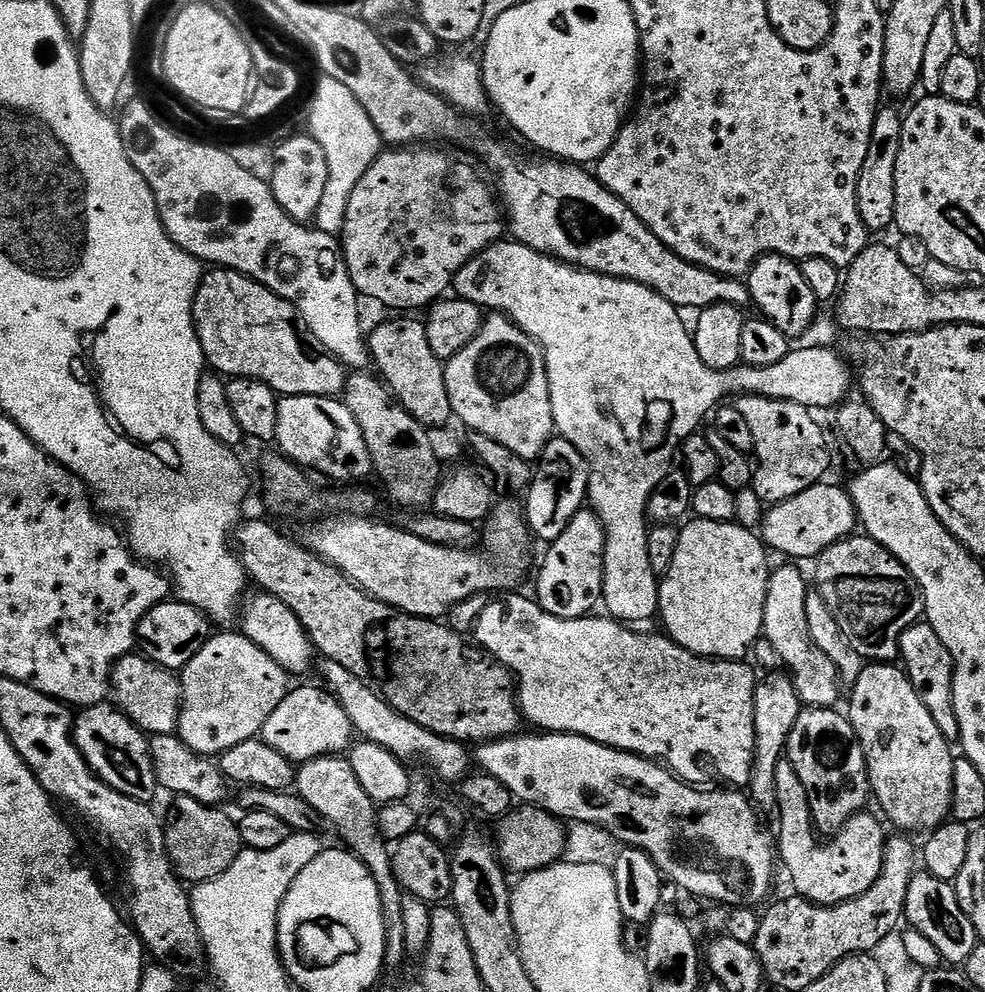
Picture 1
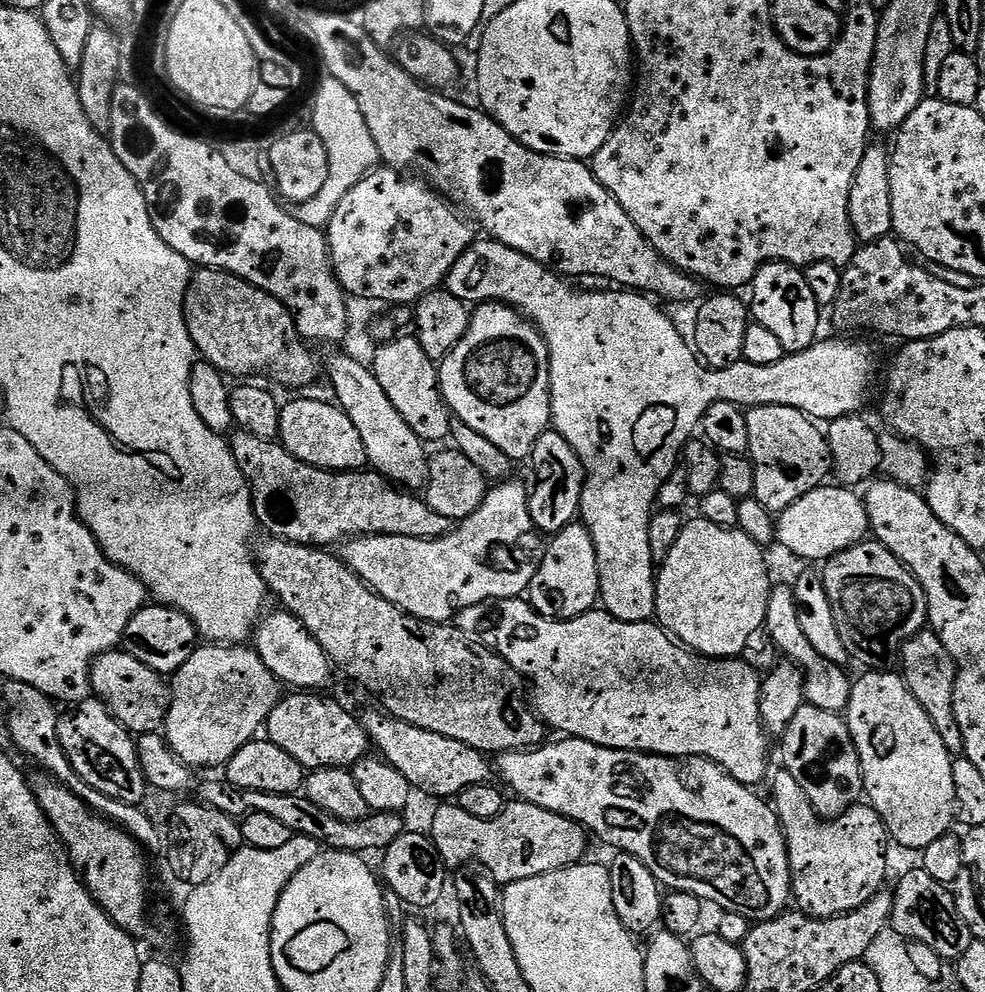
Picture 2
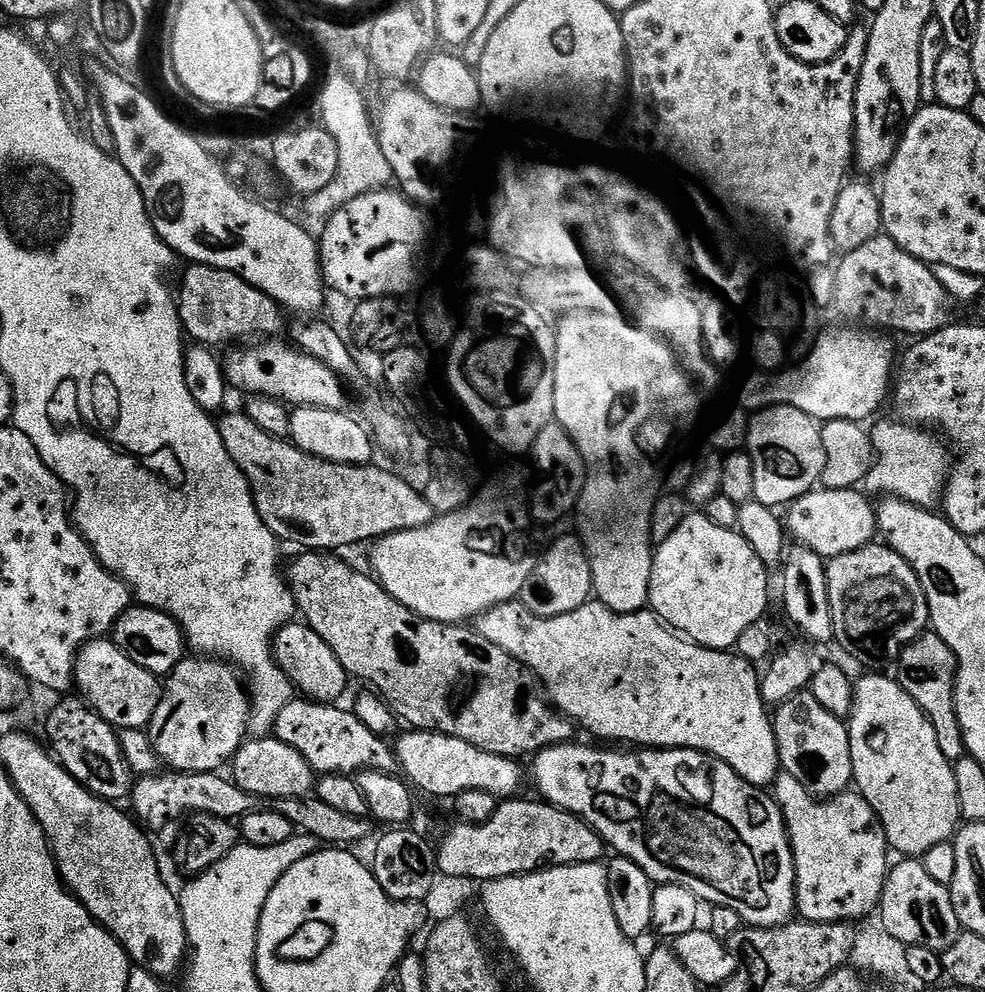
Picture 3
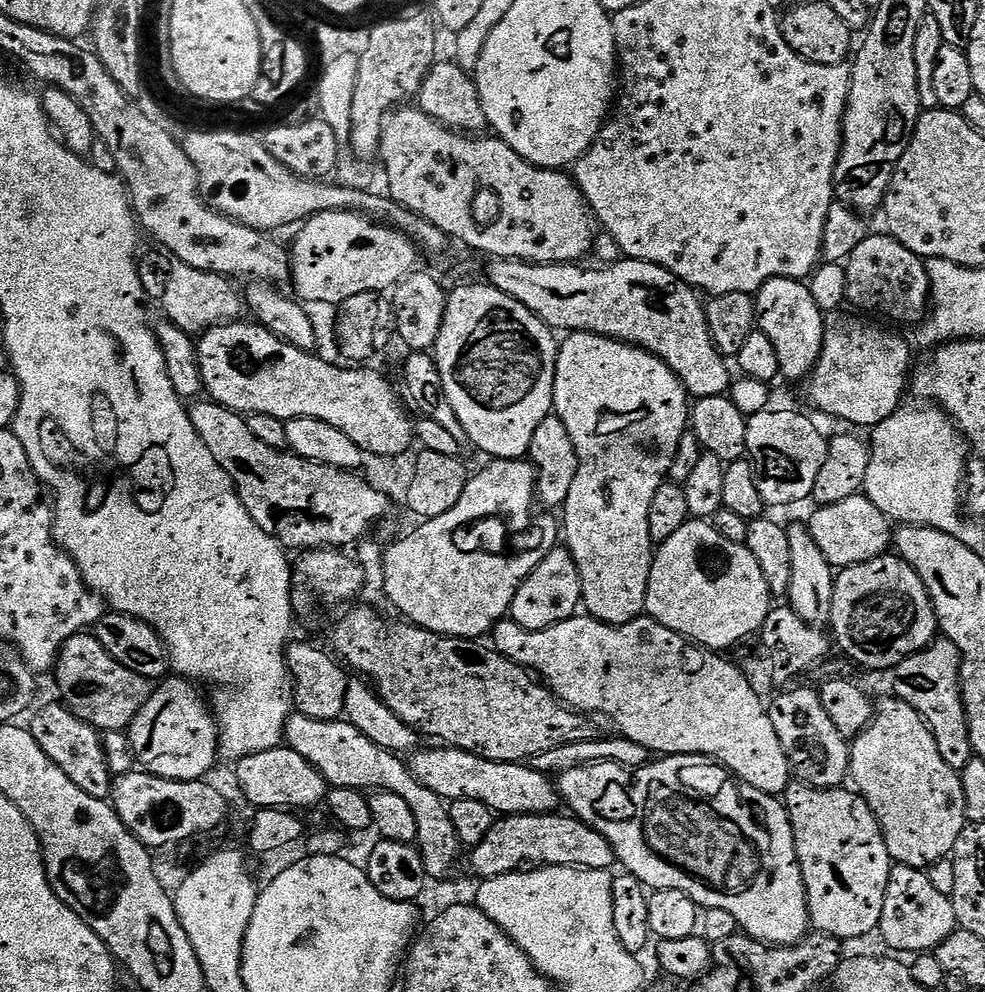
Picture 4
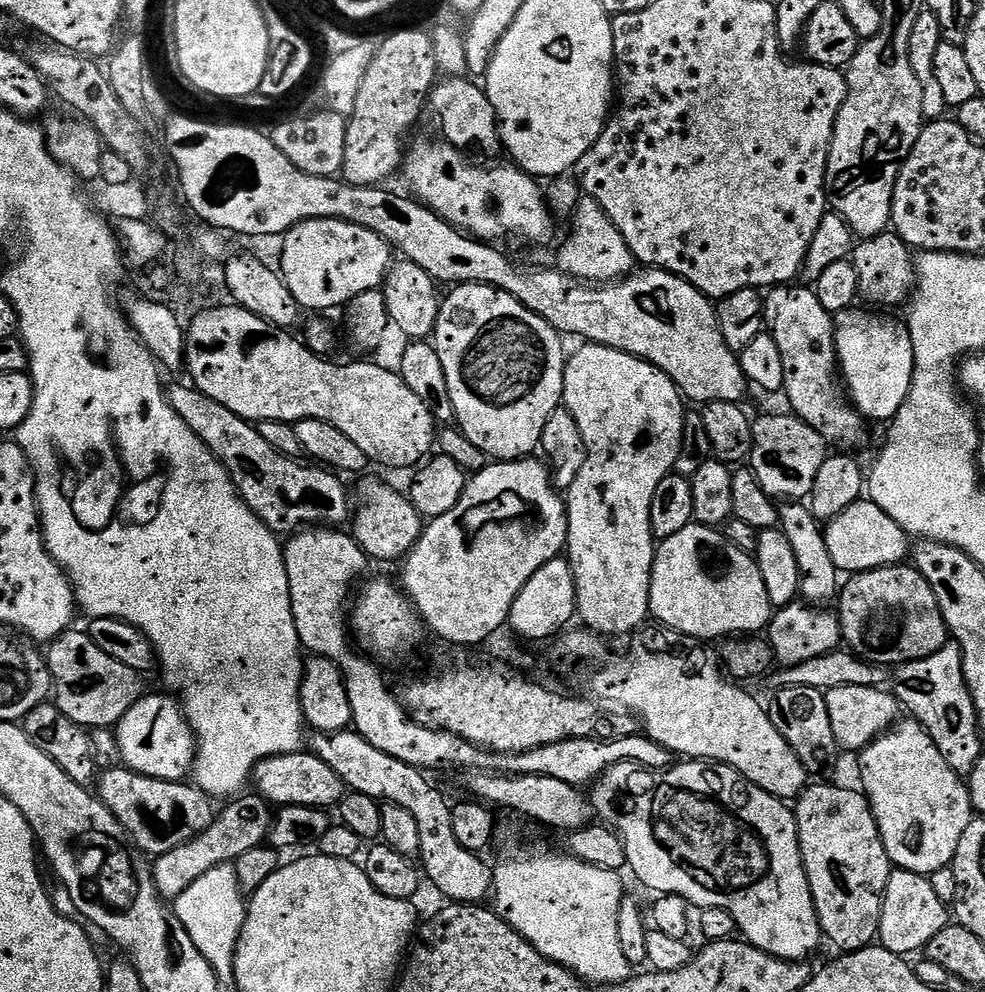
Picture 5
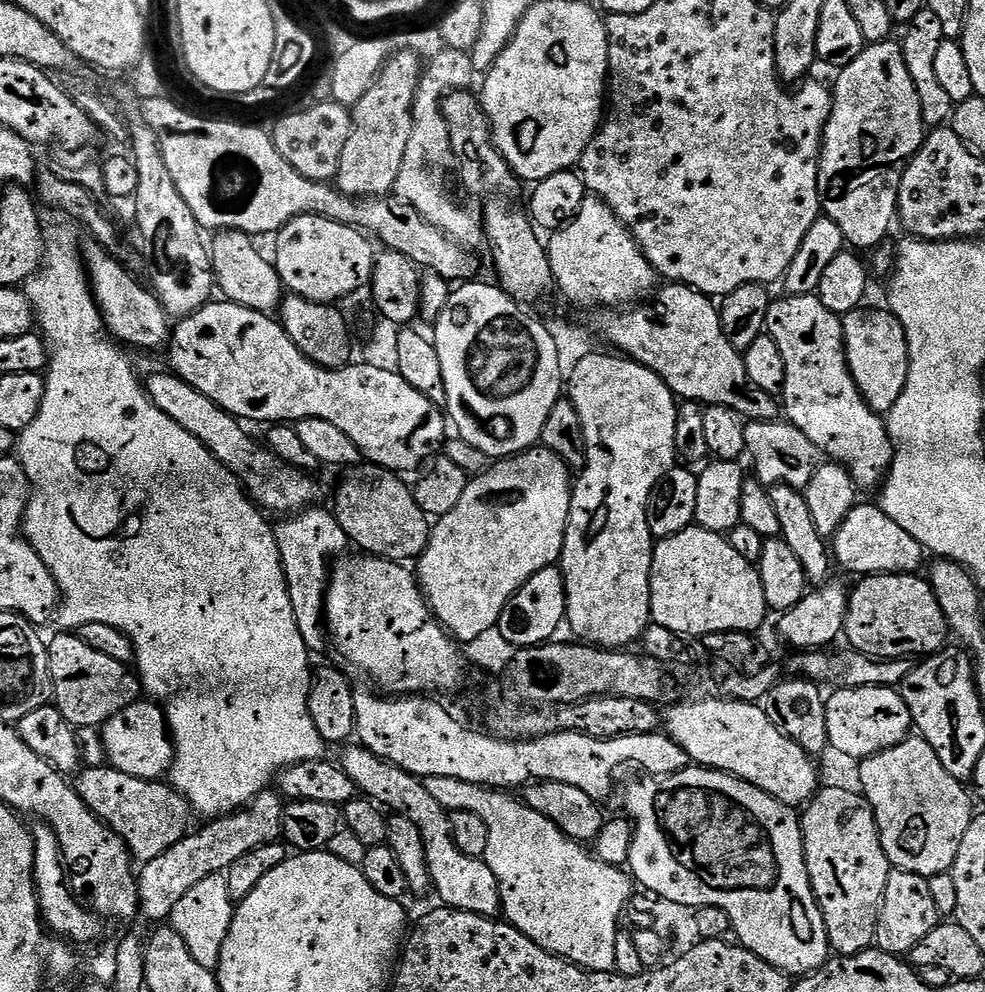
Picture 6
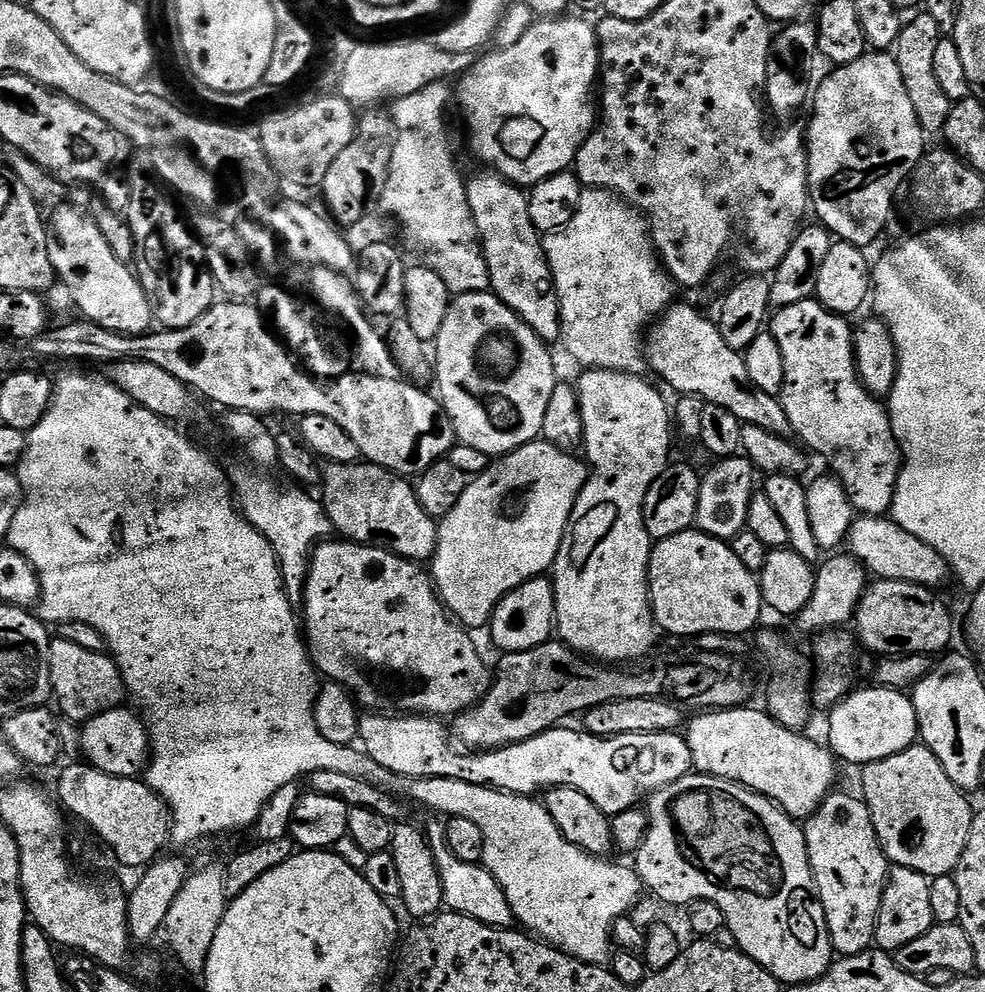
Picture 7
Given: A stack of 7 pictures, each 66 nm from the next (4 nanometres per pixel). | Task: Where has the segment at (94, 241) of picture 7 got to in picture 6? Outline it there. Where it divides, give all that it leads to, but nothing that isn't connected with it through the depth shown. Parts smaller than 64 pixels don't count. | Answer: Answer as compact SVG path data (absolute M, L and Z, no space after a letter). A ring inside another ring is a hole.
M95 242L89 244L88 249L83 249L82 260L86 265L92 296L96 300L97 307L100 308L101 316L104 318L105 329L121 345L129 346L128 344L133 344L136 348L163 349L170 339L170 317L164 311L164 307L160 304L156 293L149 290L145 285L144 289L112 257L115 255L109 249L102 248Z

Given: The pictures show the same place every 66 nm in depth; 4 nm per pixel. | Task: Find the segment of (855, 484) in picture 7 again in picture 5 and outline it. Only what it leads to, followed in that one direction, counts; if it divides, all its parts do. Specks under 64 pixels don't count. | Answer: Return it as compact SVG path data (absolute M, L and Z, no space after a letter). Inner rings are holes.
M776 286L764 296L764 323L771 332L774 342L778 342L778 350L782 354L782 370L784 371L783 395L788 395L788 404L793 413L805 420L807 424L829 445L845 444L845 449L856 450L864 440L866 421L852 407L841 381L838 379L836 363L836 325L833 313L824 309L818 302L815 291L808 286Z

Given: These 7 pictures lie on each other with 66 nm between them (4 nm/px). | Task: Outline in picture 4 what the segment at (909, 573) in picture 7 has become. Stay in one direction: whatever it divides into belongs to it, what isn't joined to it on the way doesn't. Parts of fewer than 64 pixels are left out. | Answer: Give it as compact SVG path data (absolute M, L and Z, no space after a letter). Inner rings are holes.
M861 494L851 496L842 502L826 504L815 509L812 520L807 521L808 532L818 542L818 550L826 554L833 569L849 568L862 562L885 555L894 544L894 528L887 516Z

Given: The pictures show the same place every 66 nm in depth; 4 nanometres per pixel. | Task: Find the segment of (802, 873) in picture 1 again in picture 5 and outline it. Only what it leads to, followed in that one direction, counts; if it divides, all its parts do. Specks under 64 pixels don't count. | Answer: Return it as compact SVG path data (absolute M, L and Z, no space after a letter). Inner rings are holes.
M811 785L805 787L794 804L800 853L820 931L823 939L840 948L836 950L841 953L869 947L879 937L884 891L894 870L868 798L853 788Z

